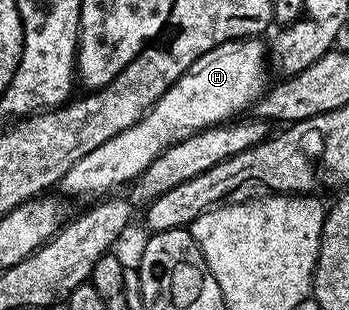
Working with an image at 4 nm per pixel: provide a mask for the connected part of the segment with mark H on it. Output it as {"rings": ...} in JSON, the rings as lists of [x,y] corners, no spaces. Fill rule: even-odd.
{"rings":[[[257,37],[232,39],[203,53],[203,57],[182,73],[179,81],[159,97],[157,104],[138,123],[111,137],[111,141],[103,141],[99,149],[91,149],[87,157],[82,157],[75,166],[67,169],[59,184],[60,190],[69,195],[108,196],[116,192],[113,191],[116,187],[136,181],[149,168],[151,161],[155,161],[155,157],[162,155],[172,143],[248,112],[267,91],[267,47],[261,41]]]}

